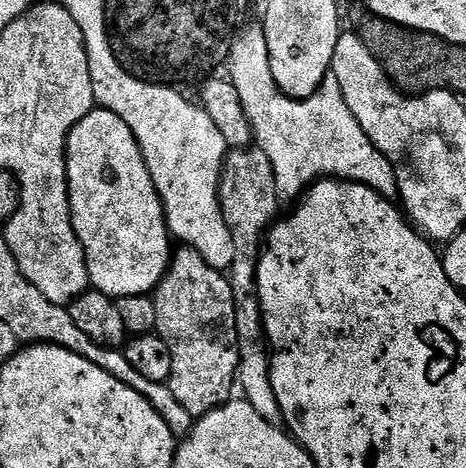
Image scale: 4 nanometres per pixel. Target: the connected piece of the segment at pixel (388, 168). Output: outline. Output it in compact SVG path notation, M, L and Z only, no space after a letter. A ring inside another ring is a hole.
M258 26L243 27L234 37L229 68L229 83L238 91L238 97L246 108L257 143L262 152L268 154L268 162L272 162L278 190L283 197L301 197L310 185L323 178L367 184L387 198L399 195L393 166L380 150L376 150L360 122L356 122L352 110L348 110L340 82L336 82L333 74L324 77L318 92L306 100L285 96L272 76L265 34Z

